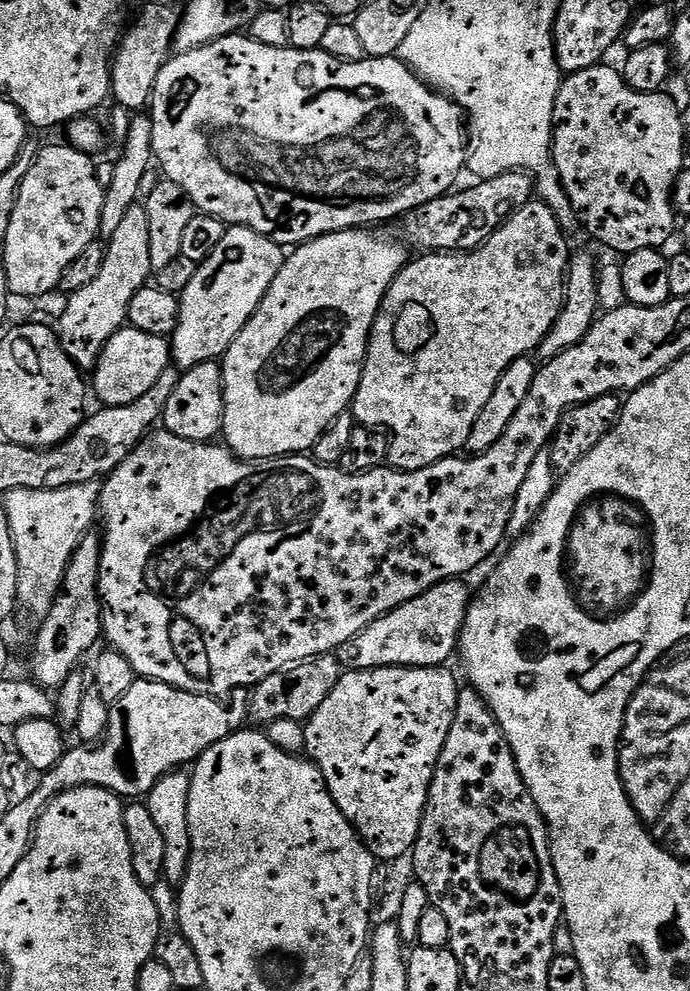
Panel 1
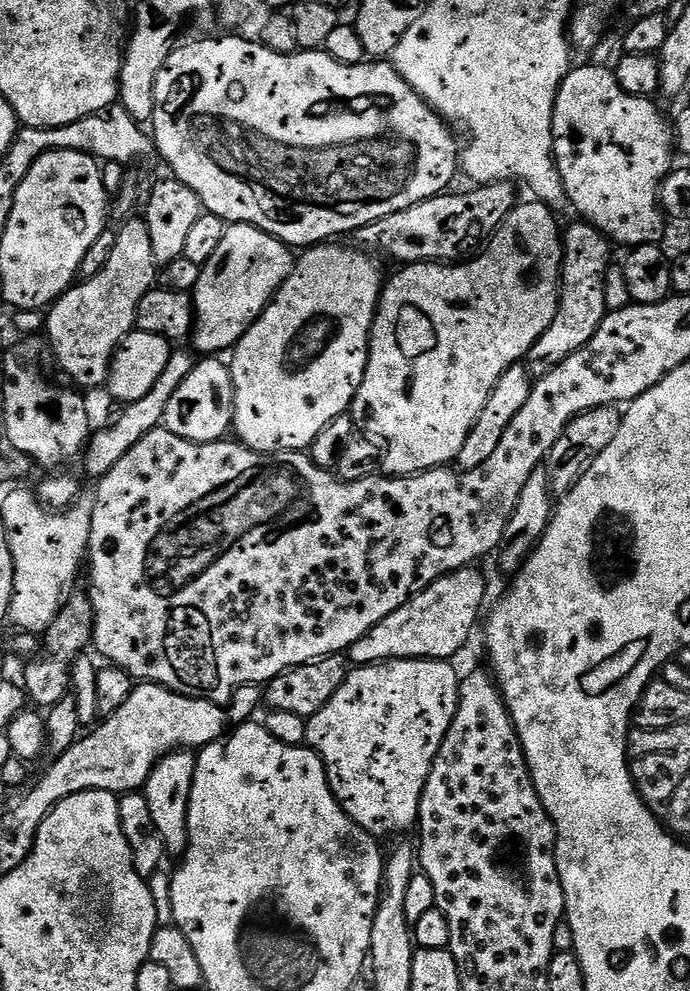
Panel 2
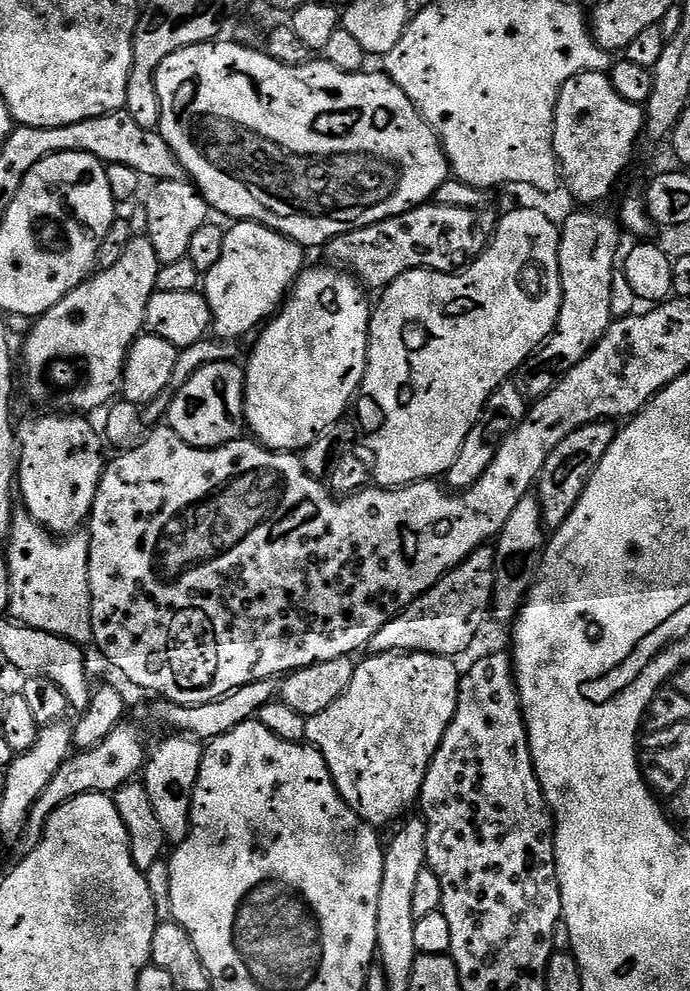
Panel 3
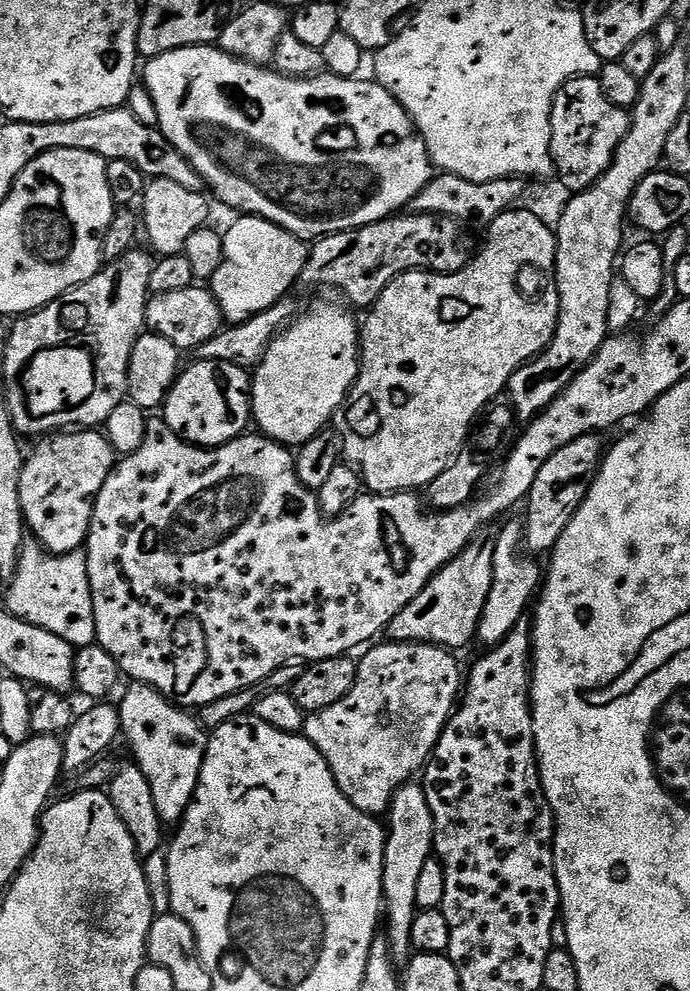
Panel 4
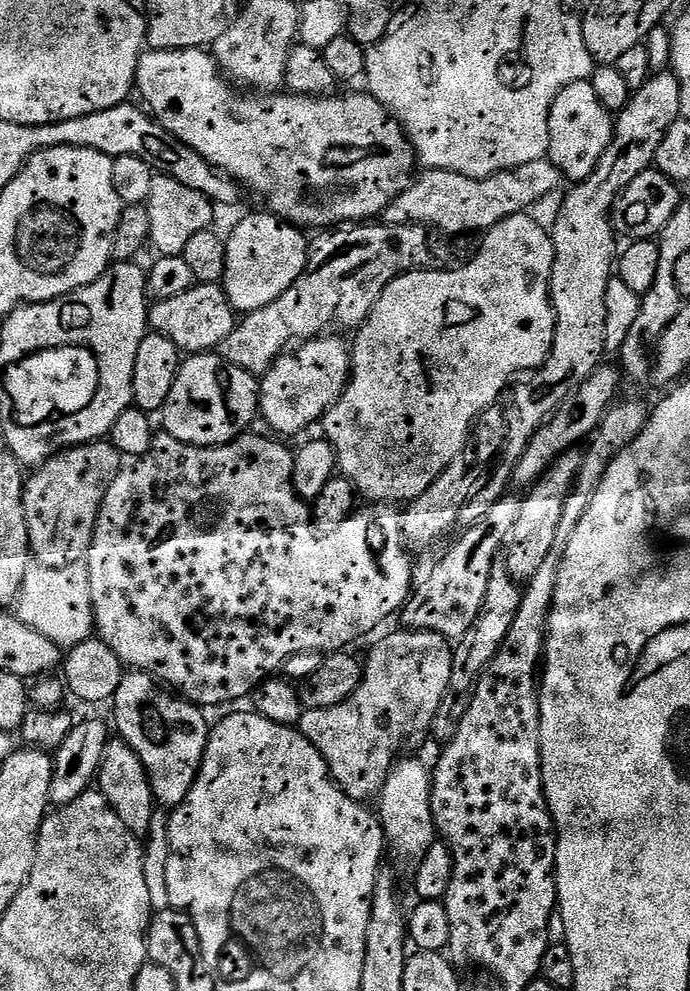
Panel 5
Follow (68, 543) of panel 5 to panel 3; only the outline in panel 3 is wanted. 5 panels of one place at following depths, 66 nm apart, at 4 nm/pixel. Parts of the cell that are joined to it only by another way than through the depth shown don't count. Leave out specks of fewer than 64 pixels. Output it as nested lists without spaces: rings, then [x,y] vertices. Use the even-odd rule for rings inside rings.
[[[44,414],[41,420],[24,420],[18,424],[18,492],[24,495],[22,508],[37,520],[46,531],[69,534],[85,527],[91,517],[94,498],[106,467],[105,441],[91,424],[91,419],[80,414]]]

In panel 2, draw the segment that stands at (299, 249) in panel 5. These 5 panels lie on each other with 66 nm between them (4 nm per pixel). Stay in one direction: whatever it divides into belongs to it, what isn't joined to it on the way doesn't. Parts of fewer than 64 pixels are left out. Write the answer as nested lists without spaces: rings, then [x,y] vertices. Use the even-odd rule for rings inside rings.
[[[228,224],[218,250],[201,267],[196,288],[190,294],[194,309],[191,347],[197,353],[204,352],[200,354],[224,354],[235,348],[244,331],[262,315],[281,284],[286,282],[293,263],[293,249],[278,238],[252,224]]]

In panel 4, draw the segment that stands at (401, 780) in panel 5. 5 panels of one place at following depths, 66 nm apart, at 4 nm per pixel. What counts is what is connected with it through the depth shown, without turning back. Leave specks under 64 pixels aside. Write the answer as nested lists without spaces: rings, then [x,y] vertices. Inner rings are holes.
[[[409,782],[401,786],[394,794],[392,805],[388,807],[386,813],[386,839],[384,842],[384,861],[382,862],[382,890],[384,891],[383,915],[386,917],[386,935],[388,944],[392,948],[392,959],[397,965],[407,965],[413,955],[412,927],[417,914],[418,902],[417,891],[418,878],[422,871],[422,866],[433,859],[434,856],[434,818],[430,814],[430,802],[426,802],[426,794],[419,783]]]

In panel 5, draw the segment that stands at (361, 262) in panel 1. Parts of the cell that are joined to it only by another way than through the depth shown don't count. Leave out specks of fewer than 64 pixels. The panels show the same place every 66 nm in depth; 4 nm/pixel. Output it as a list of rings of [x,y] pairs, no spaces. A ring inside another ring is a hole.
[[[317,338],[305,340],[295,350],[285,351],[270,366],[270,370],[259,381],[259,415],[281,437],[296,436],[312,423],[323,421],[329,408],[340,399],[348,387],[352,370],[352,353],[349,345],[340,338]]]

